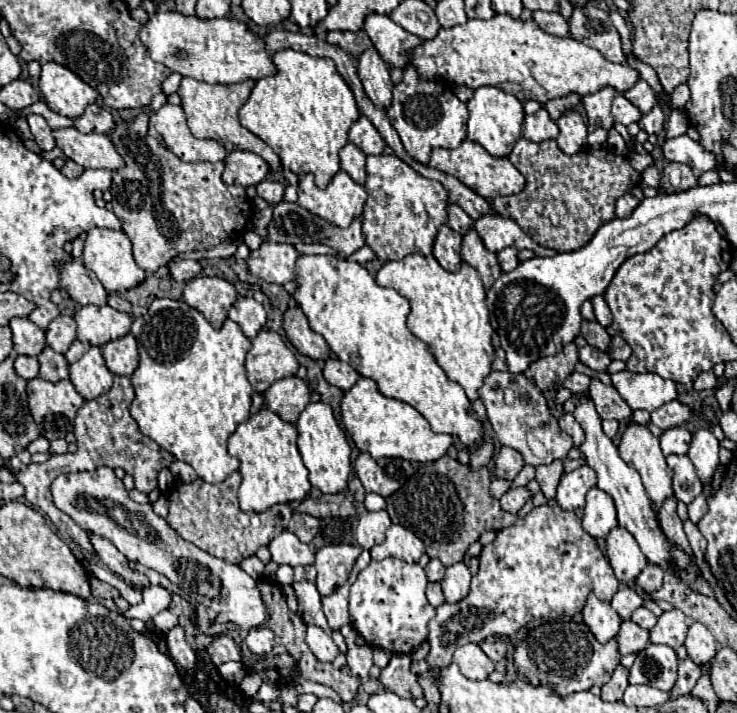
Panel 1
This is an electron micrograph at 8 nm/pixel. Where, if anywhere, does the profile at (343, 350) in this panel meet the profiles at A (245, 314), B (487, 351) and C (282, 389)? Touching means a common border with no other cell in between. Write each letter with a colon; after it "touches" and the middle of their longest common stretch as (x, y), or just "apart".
A: apart
B: touches (422, 339)
C: apart

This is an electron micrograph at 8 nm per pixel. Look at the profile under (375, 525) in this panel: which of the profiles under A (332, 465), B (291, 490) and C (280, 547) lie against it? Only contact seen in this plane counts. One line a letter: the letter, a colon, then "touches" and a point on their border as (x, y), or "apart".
A: apart
B: apart
C: apart

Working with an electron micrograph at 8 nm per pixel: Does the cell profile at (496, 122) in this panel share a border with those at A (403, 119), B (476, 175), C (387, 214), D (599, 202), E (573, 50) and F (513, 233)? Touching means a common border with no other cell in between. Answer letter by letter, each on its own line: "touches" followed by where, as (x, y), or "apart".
A: touches (467, 120)
B: touches (485, 149)
C: apart
D: touches (513, 146)
E: touches (503, 91)
F: apart

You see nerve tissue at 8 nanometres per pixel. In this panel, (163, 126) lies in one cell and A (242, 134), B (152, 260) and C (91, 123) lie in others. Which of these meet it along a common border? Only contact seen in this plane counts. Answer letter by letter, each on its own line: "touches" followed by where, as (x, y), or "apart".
A: touches (201, 137)
B: touches (170, 149)
C: apart

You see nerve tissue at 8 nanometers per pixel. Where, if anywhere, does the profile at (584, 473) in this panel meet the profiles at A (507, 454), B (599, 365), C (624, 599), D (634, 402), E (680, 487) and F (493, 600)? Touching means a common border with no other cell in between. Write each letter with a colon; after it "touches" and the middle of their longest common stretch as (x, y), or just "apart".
A: apart
B: apart
C: apart
D: apart
E: apart
F: touches (567, 509)

